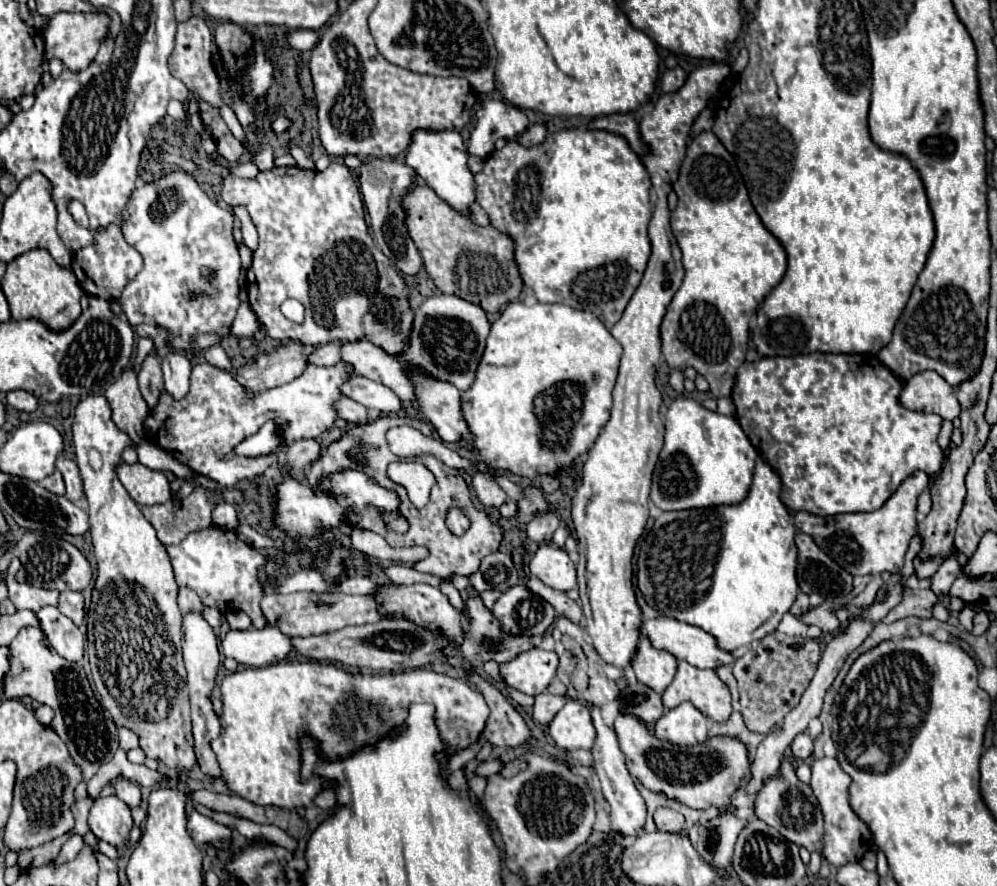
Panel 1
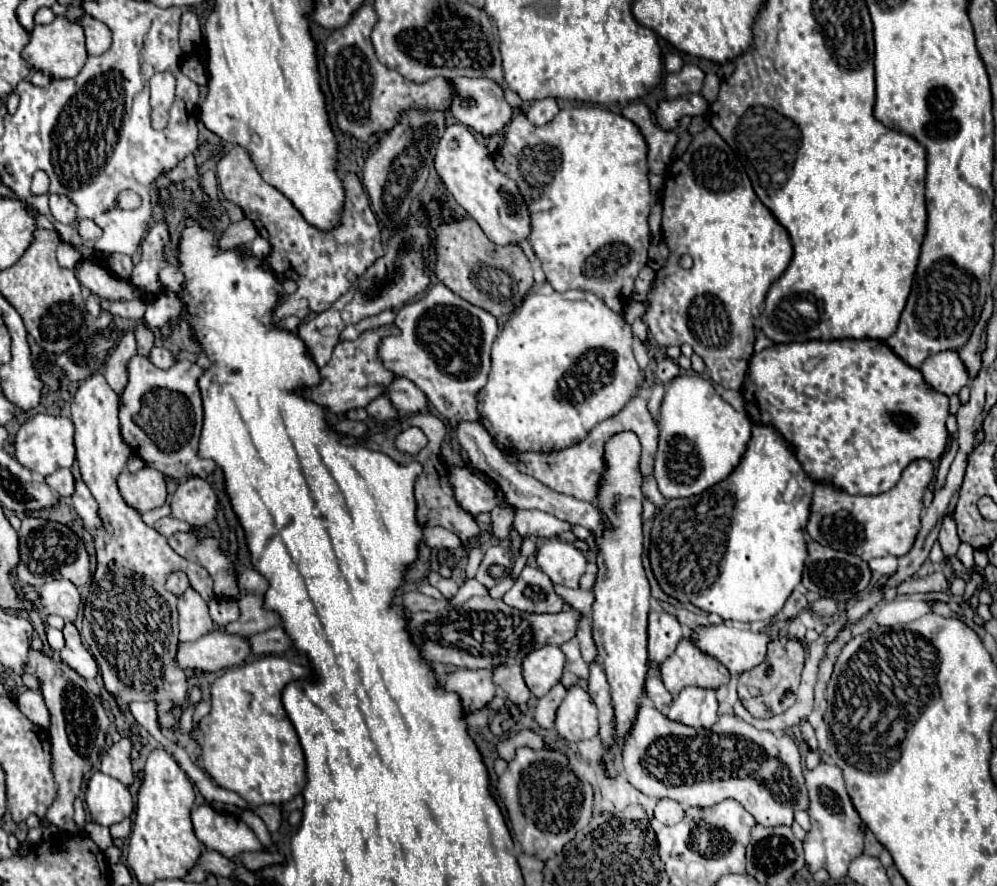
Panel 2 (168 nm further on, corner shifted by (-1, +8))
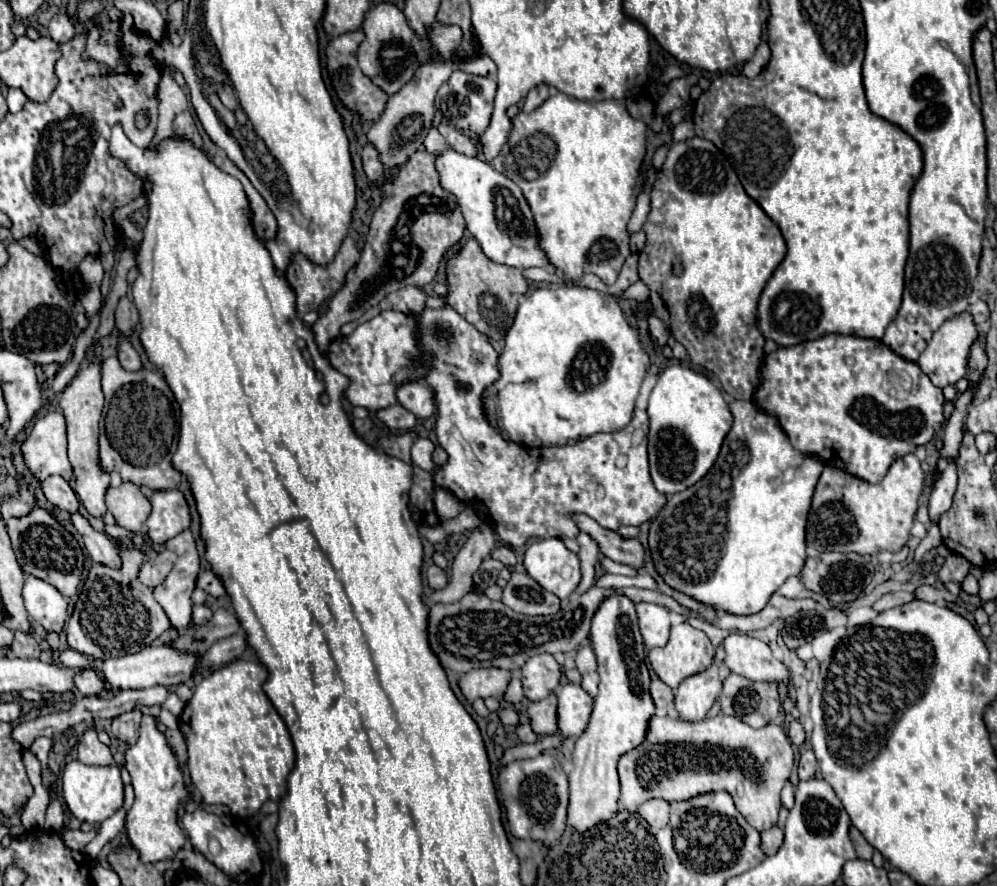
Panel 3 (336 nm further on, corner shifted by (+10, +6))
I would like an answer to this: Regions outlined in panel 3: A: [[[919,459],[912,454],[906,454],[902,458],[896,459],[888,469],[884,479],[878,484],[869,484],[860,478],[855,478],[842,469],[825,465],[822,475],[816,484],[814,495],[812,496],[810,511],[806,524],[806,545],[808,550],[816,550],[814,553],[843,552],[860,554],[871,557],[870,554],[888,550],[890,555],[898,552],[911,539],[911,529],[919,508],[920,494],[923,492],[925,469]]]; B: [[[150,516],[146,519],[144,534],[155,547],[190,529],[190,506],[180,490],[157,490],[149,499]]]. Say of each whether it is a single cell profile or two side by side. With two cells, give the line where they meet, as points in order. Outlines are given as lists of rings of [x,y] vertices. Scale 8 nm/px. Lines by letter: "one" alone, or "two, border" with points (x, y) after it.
A: one
B: one

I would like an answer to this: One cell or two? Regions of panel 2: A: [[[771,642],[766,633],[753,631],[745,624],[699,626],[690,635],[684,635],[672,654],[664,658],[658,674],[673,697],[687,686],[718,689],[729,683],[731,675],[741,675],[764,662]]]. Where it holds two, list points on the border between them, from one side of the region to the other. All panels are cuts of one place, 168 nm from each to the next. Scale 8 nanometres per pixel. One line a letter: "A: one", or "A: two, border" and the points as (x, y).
A: two, border (691, 634), (691, 637), (700, 649), (716, 657), (732, 674)

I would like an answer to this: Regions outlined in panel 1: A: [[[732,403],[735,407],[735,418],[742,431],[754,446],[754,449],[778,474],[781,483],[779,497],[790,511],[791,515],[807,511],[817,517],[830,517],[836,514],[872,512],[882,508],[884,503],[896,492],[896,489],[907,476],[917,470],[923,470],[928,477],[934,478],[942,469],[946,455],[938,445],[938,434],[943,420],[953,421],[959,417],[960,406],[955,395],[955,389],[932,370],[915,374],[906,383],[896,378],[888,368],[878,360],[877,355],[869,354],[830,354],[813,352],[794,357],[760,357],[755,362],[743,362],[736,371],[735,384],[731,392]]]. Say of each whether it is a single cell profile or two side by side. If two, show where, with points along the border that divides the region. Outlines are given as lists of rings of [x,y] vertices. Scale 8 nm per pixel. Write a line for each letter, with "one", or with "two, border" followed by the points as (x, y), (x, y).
A: two, border (903, 383), (896, 397), (901, 405), (916, 411), (937, 413), (943, 419)

